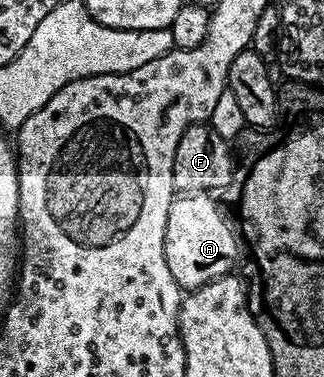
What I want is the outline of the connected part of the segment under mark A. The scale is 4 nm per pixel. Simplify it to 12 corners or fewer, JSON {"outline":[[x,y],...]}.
{"outline":[[209,192],[175,196],[164,259],[178,288],[227,276],[235,230]]}

